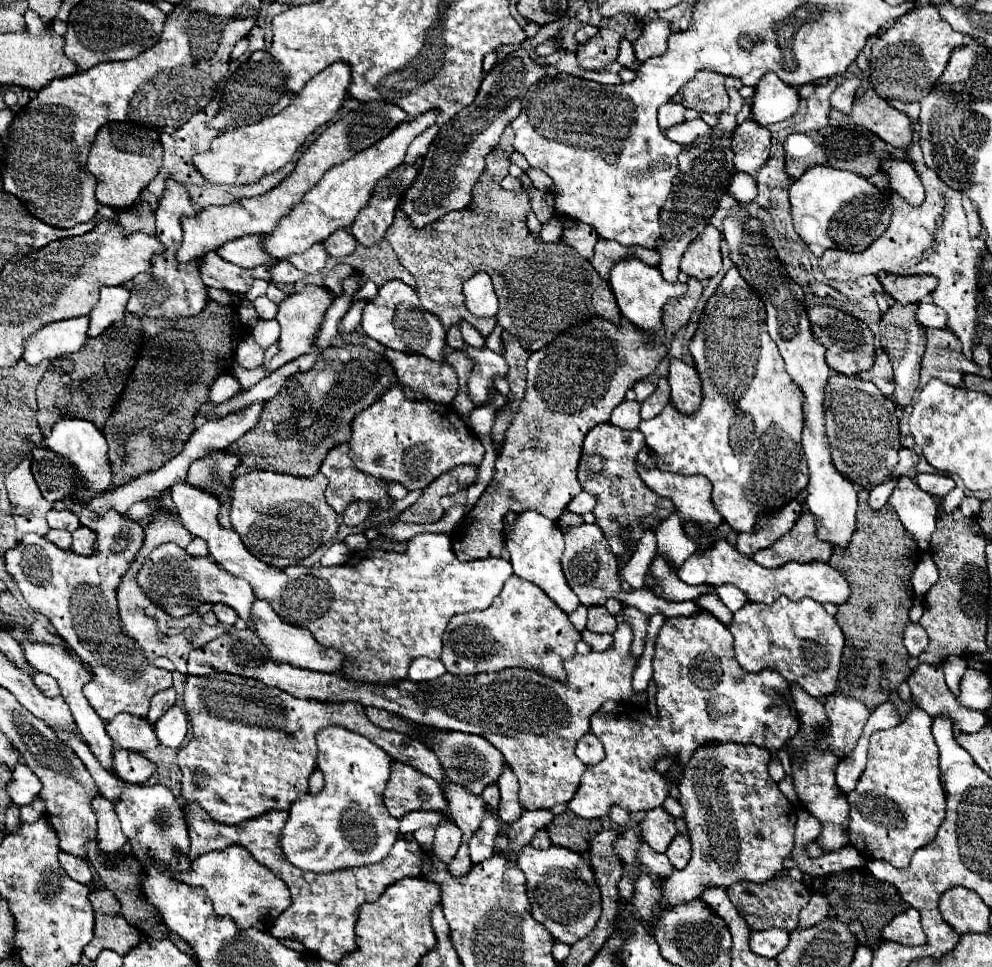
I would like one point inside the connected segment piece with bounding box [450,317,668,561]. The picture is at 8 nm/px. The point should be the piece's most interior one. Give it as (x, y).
(574, 383)

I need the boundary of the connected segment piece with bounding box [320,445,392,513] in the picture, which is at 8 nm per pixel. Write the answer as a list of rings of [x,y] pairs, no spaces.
[[[348,445],[334,447],[326,455],[320,473],[330,481],[326,501],[336,513],[344,513],[352,501],[372,501],[376,503],[376,511],[384,511],[392,505],[392,499],[386,495],[388,483],[380,483],[380,479],[356,471],[348,459]]]

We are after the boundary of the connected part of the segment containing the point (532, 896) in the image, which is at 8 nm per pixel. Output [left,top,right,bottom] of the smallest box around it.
[518,845,602,945]

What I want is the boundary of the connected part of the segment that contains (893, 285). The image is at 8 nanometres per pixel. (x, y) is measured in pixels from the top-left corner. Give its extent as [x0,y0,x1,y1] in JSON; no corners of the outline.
[878,273,936,305]

